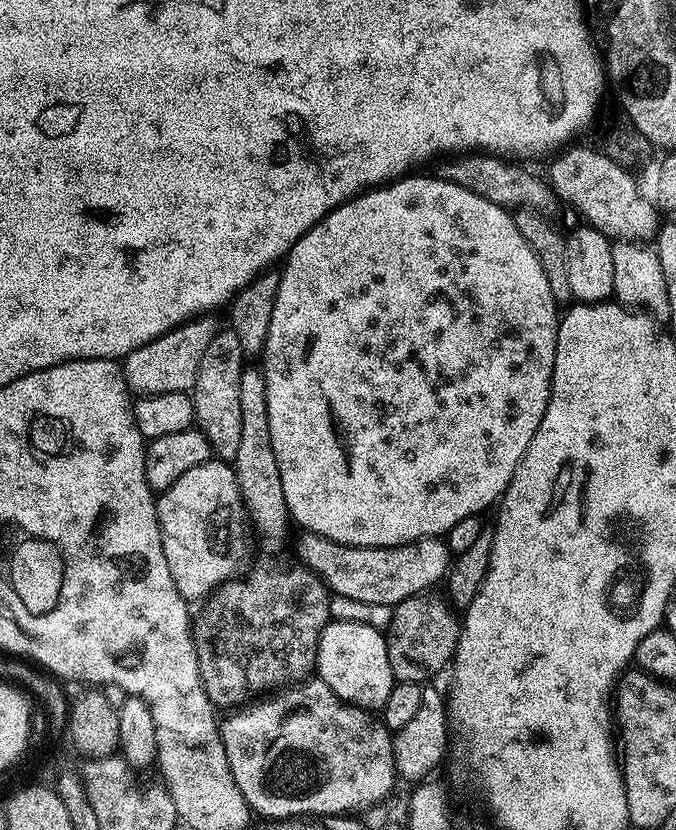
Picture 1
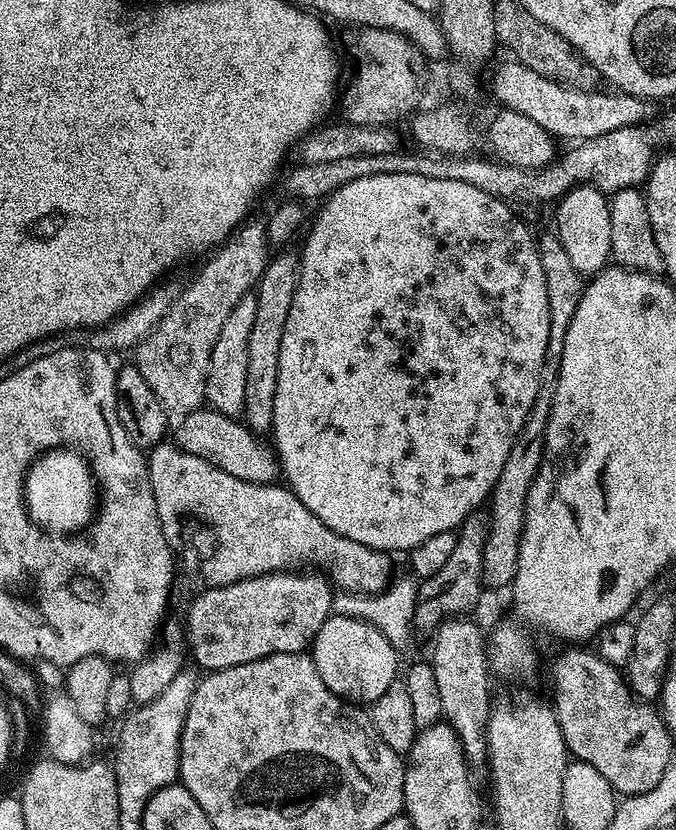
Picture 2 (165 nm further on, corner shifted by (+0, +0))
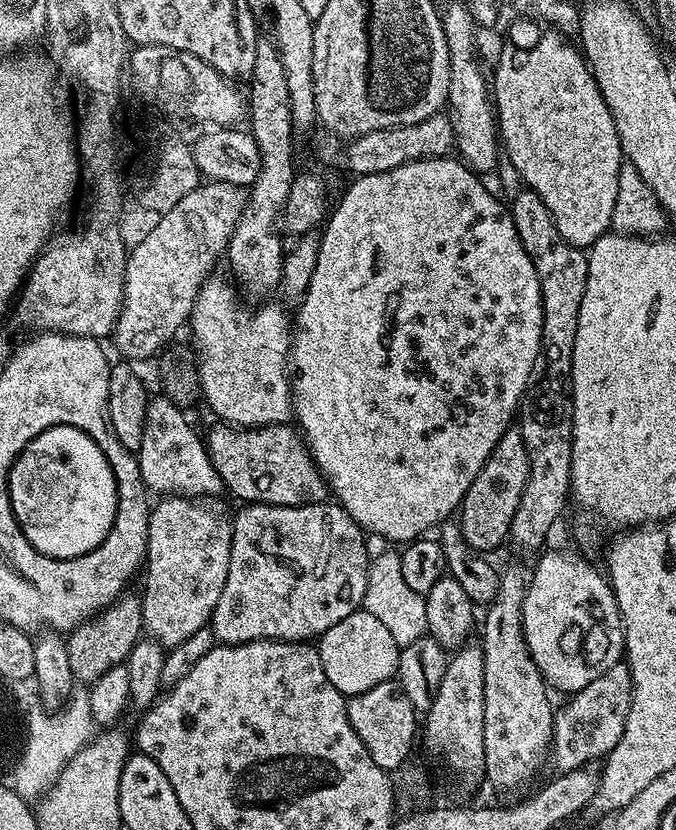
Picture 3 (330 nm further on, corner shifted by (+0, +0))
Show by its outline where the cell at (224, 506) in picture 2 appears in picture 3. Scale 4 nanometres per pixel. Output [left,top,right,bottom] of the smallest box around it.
[138,394,226,498]

